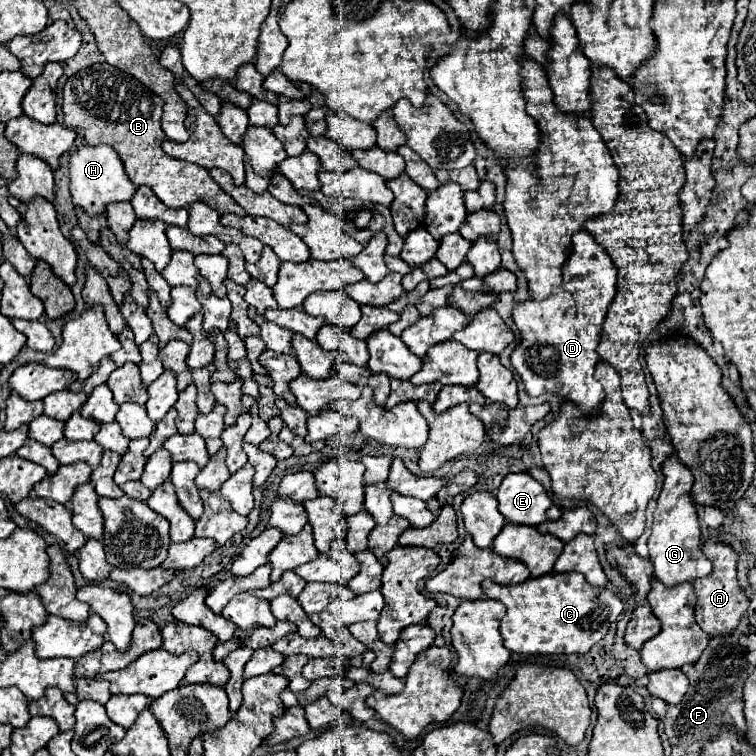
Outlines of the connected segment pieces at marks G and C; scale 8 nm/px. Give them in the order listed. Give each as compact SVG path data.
M667 459L663 463L663 475L665 475L665 483L657 499L651 537L647 545L649 545L649 555L651 555L649 559L655 567L655 577L665 587L675 587L679 583L697 581L709 575L711 561L701 551L701 529L697 521L697 511L691 499L693 475L689 473L687 467L681 467L677 459Z
M547 573L537 579L527 579L519 587L531 587L527 593L517 591L517 587L501 587L485 579L483 593L489 599L497 599L507 607L501 619L501 635L505 647L513 653L525 655L561 655L561 653L587 653L595 643L599 643L609 625L623 611L623 603L615 593L607 589L593 587L585 581L581 573Z

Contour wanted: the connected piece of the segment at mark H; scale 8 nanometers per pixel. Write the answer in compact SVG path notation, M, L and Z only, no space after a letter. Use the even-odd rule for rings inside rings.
M83 145L83 147L79 147L75 153L71 153L69 169L71 169L73 203L77 207L85 209L89 215L103 215L105 207L109 203L131 201L135 191L137 191L137 187L125 175L125 169L123 169L119 155L109 145L97 145L97 147Z

